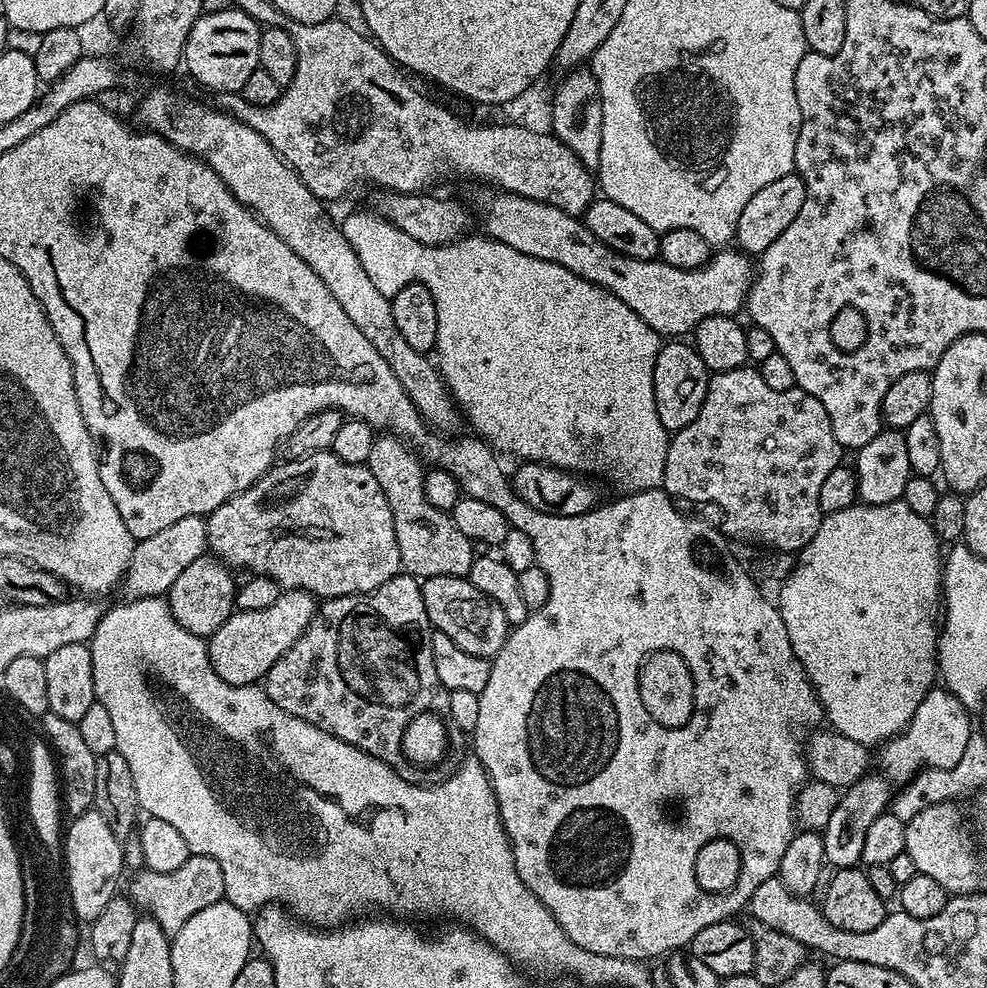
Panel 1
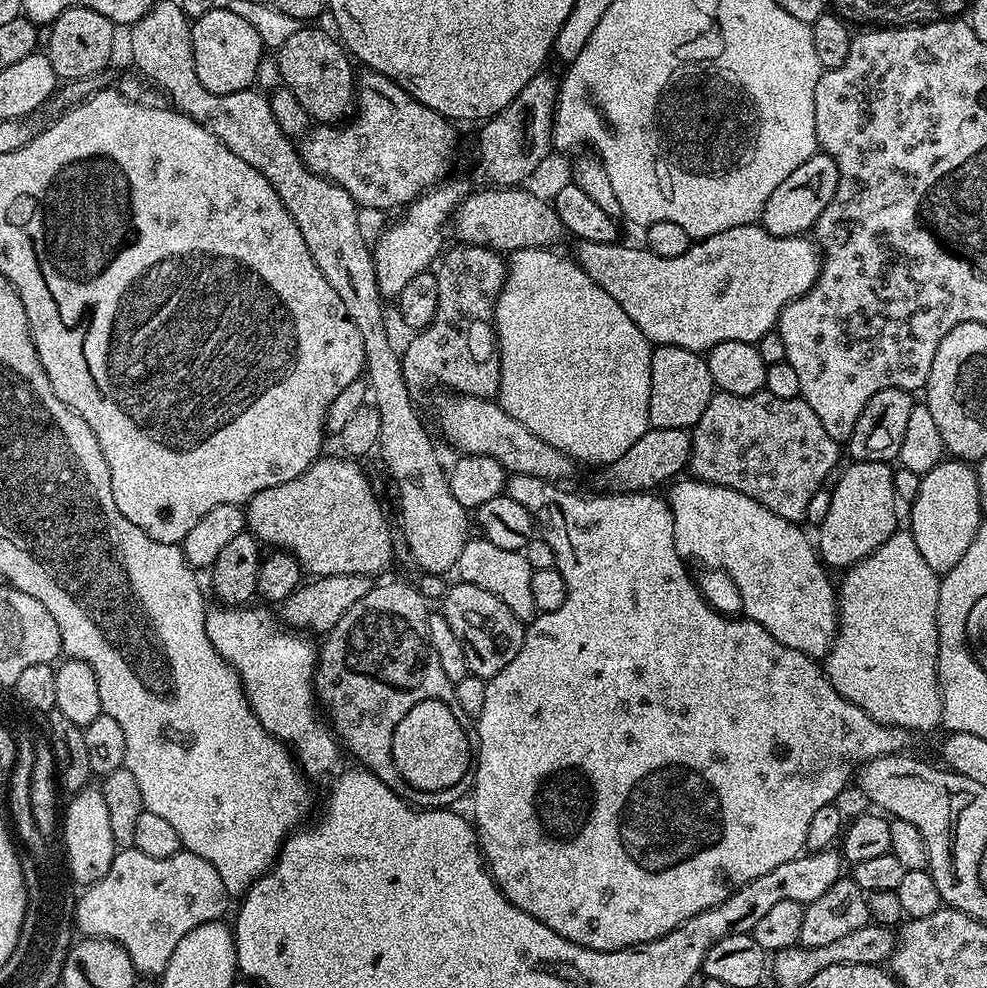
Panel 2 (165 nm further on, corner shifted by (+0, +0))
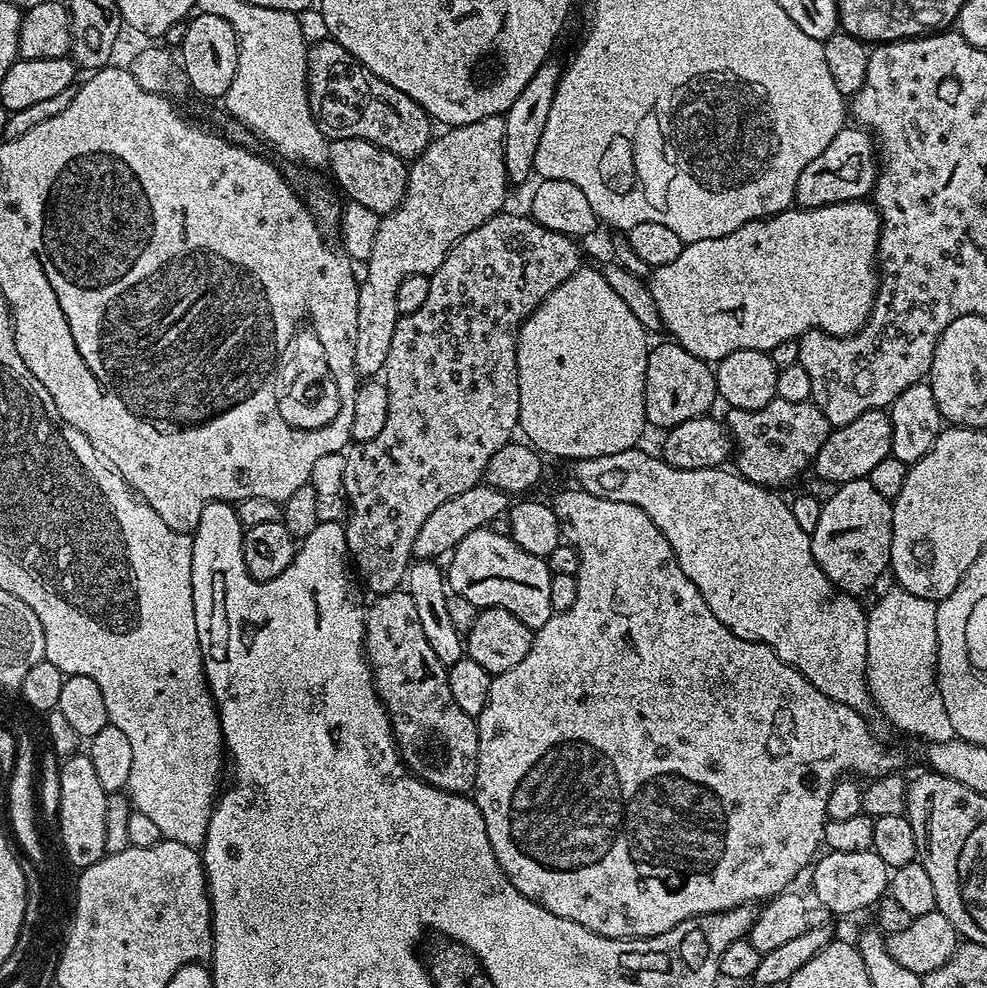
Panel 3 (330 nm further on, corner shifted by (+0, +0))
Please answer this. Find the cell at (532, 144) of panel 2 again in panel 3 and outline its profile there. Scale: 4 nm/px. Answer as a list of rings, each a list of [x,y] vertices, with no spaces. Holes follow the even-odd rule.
[[[503,116],[482,118],[478,122],[457,124],[444,130],[424,147],[421,156],[411,161],[408,169],[408,185],[400,203],[381,219],[378,234],[374,234],[374,246],[366,254],[368,269],[359,281],[358,334],[354,341],[354,371],[360,378],[376,378],[383,373],[386,354],[390,354],[390,341],[394,326],[400,319],[398,310],[398,286],[411,276],[432,275],[446,258],[446,254],[470,230],[482,226],[490,217],[505,207],[510,181],[504,161],[504,135],[506,126]]]

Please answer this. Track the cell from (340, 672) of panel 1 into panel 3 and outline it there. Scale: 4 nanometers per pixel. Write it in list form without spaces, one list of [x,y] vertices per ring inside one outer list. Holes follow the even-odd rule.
[[[397,590],[394,592],[388,592],[385,596],[376,596],[373,599],[373,604],[369,603],[366,608],[366,615],[364,618],[364,651],[366,653],[366,659],[369,668],[372,670],[372,681],[376,683],[376,692],[380,695],[380,701],[384,703],[384,709],[388,711],[388,719],[392,721],[392,734],[396,737],[399,747],[412,748],[416,744],[416,740],[420,740],[428,731],[436,732],[438,739],[444,743],[444,756],[448,759],[448,764],[452,768],[457,768],[460,771],[460,780],[455,780],[456,772],[452,768],[448,768],[443,772],[440,769],[439,756],[432,752],[429,754],[428,759],[424,758],[421,760],[421,768],[418,769],[419,775],[423,779],[431,782],[435,788],[445,788],[447,792],[458,792],[461,794],[467,793],[469,789],[475,785],[476,782],[476,771],[478,770],[478,746],[480,745],[480,729],[478,727],[477,721],[465,714],[465,712],[460,709],[458,702],[454,702],[454,694],[450,694],[450,682],[448,681],[448,668],[442,662],[438,662],[438,658],[434,655],[434,650],[430,646],[430,642],[426,642],[426,634],[422,634],[422,622],[418,622],[418,610],[414,606],[414,598],[410,598],[410,594],[406,590]]]

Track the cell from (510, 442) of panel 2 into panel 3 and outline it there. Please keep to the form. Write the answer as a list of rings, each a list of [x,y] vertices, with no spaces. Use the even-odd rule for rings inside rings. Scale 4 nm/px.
[[[637,446],[630,450],[622,450],[618,454],[602,454],[602,458],[582,458],[571,461],[572,476],[576,479],[573,480],[575,487],[581,488],[583,492],[594,494],[594,498],[606,498],[610,502],[630,502],[630,506],[638,506],[638,510],[645,512],[650,518],[650,522],[654,522],[654,526],[658,526],[658,530],[662,530],[666,542],[670,542],[670,546],[678,558],[678,566],[682,566],[682,574],[686,574],[686,578],[690,578],[690,582],[694,582],[694,586],[698,586],[698,594],[702,594],[706,606],[710,606],[710,614],[714,614],[714,618],[718,618],[718,622],[726,625],[736,636],[742,636],[765,644],[767,648],[772,648],[774,654],[778,654],[778,658],[782,658],[782,662],[786,662],[794,670],[798,670],[798,674],[802,674],[810,683],[818,686],[818,690],[822,690],[822,694],[826,694],[826,698],[834,698],[834,702],[842,702],[846,706],[850,706],[850,710],[854,710],[859,716],[871,717],[876,712],[876,704],[872,700],[872,695],[868,693],[868,679],[866,678],[868,614],[865,605],[860,605],[856,601],[859,599],[855,595],[841,592],[835,584],[830,582],[830,578],[826,578],[826,574],[820,569],[814,558],[812,537],[809,532],[802,530],[802,526],[798,526],[792,513],[791,503],[787,499],[783,500],[780,497],[783,495],[779,491],[763,488],[761,484],[750,482],[739,472],[729,470],[727,467],[678,470],[667,464],[659,455],[651,456],[642,449],[643,447]]]

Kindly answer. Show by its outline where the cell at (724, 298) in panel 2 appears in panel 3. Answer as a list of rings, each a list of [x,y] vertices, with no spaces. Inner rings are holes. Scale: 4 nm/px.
[[[847,200],[841,204],[827,204],[821,208],[802,208],[793,206],[786,212],[770,216],[763,220],[755,220],[734,234],[726,234],[722,238],[706,238],[702,242],[685,244],[682,254],[674,258],[674,262],[666,262],[662,266],[652,268],[650,287],[654,303],[658,306],[658,314],[662,314],[663,331],[669,332],[671,339],[680,344],[690,354],[700,360],[715,362],[726,358],[726,354],[734,354],[734,350],[758,350],[771,353],[778,342],[795,340],[804,332],[825,332],[831,336],[854,336],[860,327],[868,321],[872,303],[876,301],[876,285],[878,283],[878,249],[880,247],[880,213],[871,203],[859,200]]]

